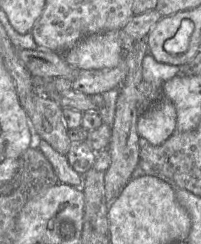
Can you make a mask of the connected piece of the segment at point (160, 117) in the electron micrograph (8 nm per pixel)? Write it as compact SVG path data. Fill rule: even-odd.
M162 96L154 105L139 115L138 134L150 144L159 145L176 131L176 121L175 106L169 99Z

